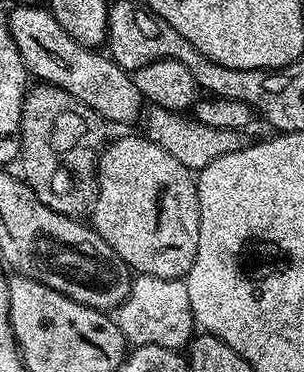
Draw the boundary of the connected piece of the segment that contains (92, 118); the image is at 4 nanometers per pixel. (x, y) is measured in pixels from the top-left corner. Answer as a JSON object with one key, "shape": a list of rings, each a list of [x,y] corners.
{"shape":[[[37,85],[21,104],[20,174],[55,213],[81,217],[92,208],[97,194],[97,160],[106,146],[107,124],[83,101],[58,87]]]}

